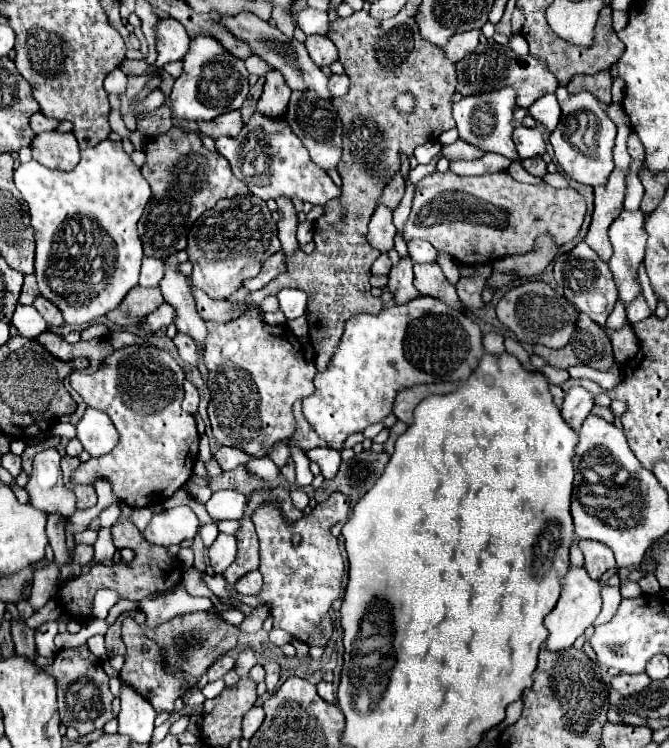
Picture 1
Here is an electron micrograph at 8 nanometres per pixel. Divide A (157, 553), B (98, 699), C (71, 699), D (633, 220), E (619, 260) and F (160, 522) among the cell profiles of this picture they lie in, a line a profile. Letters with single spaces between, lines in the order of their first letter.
A
B C
D E
F

